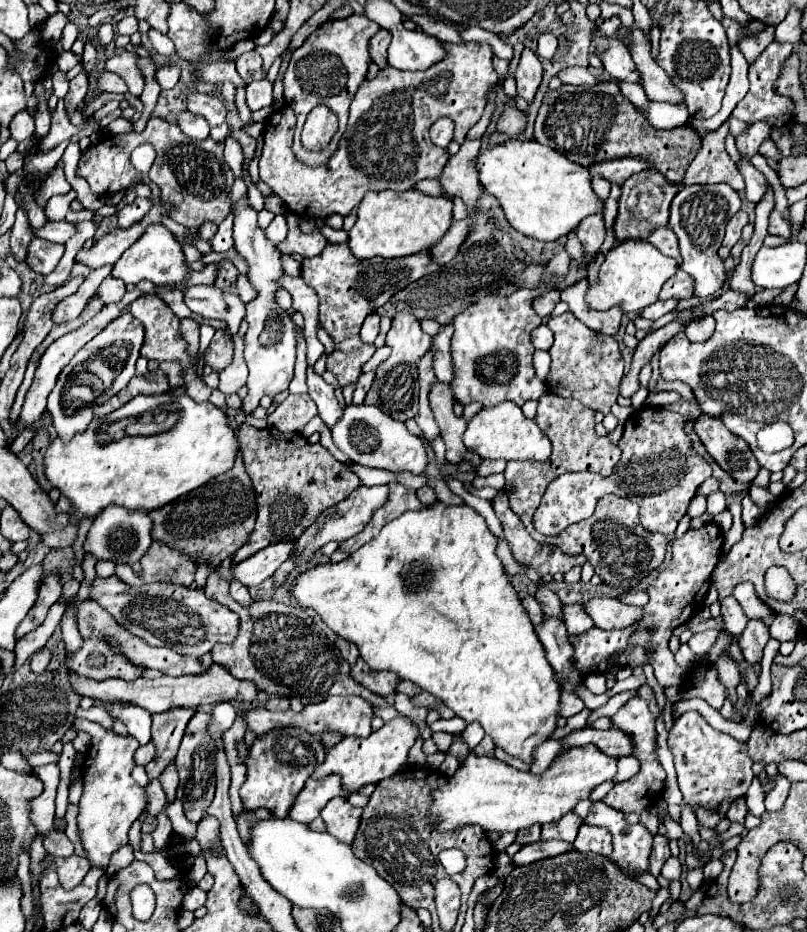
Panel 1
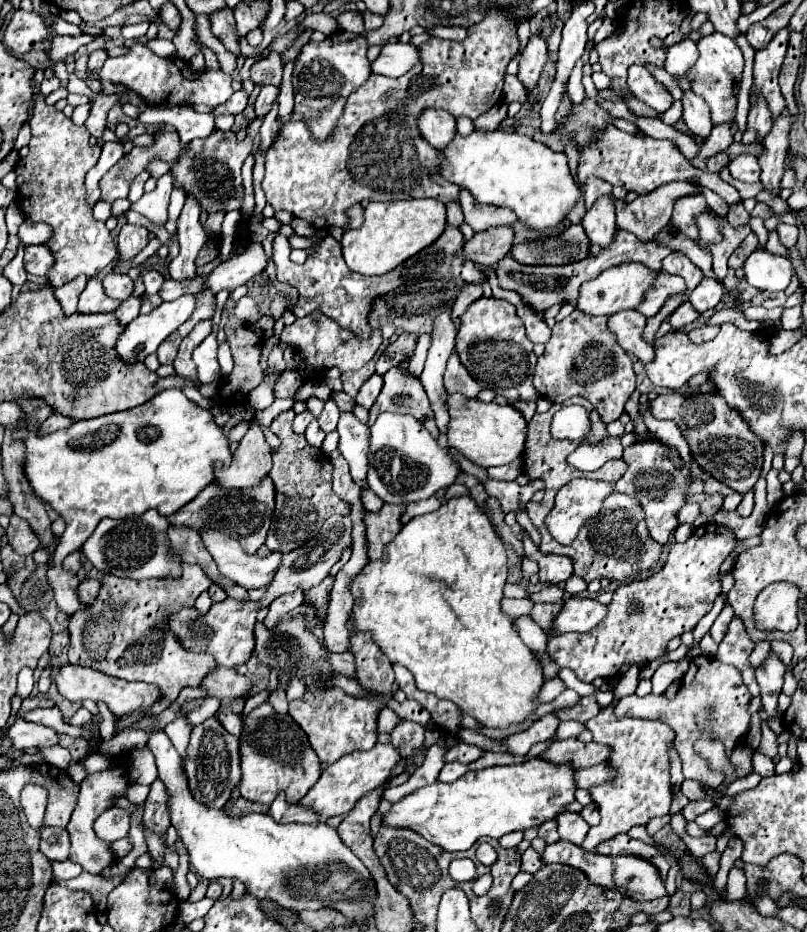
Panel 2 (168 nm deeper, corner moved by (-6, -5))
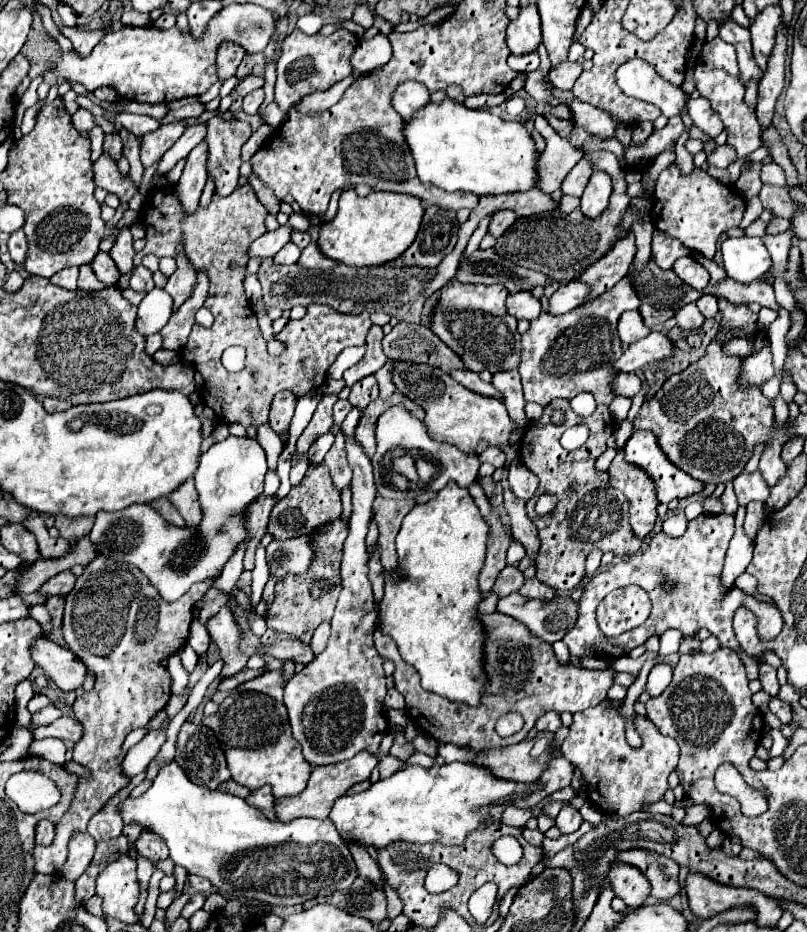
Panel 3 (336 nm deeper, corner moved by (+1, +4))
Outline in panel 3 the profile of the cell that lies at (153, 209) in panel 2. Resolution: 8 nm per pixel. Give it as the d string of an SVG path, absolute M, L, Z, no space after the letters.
M196 124L196 126L186 128L186 132L184 132L184 134L174 142L174 146L162 156L162 160L160 160L158 166L156 166L156 172L168 174L180 158L186 158L188 152L202 142L204 136L206 136L206 124Z

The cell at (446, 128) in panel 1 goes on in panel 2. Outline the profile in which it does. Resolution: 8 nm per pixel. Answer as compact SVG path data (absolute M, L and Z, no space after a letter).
M443 109L421 111L417 125L421 137L441 153L437 171L443 179L467 189L479 203L511 207L519 221L535 227L539 233L547 227L555 227L581 195L569 173L565 153L553 153L547 145L533 141L529 135L507 133L501 129L473 129L463 137L455 133L455 117Z

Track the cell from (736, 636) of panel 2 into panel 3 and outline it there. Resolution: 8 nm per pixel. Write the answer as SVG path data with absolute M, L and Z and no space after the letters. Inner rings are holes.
M700 514L698 518L694 518L692 522L688 522L688 530L684 536L680 538L672 538L664 532L658 532L652 540L650 540L650 546L646 548L644 554L634 554L630 556L628 560L620 560L616 562L614 566L608 566L606 570L598 572L596 576L590 578L590 582L586 584L584 588L584 596L580 598L580 610L578 610L578 622L576 626L562 638L562 642L568 646L570 654L572 656L594 656L594 658L620 658L620 656L626 656L632 648L636 646L642 646L646 642L648 636L652 634L662 634L664 630L668 628L678 628L682 634L696 634L700 628L706 628L710 630L718 640L720 640L720 646L726 646L726 648L732 648L738 652L738 656L742 658L744 666L746 666L746 674L748 674L748 680L754 680L758 678L758 662L748 656L736 636L734 636L734 630L732 630L732 616L734 616L734 610L738 606L742 606L750 610L757 618L758 625L757 631L762 640L772 640L780 634L782 630L782 614L778 610L778 606L769 605L763 602L758 601L751 595L747 595L742 590L736 590L736 588L722 588L720 586L720 572L722 572L722 564L724 564L724 554L726 554L726 548L728 548L728 542L734 534L734 516L728 516L728 514L718 514L718 516L710 516L710 514ZM630 584L638 584L640 588L644 588L652 600L652 612L648 616L648 620L636 628L636 630L630 630L630 632L624 632L622 636L604 636L602 632L592 632L594 628L598 630L598 624L596 624L596 608L598 604L604 600L606 594L610 594L612 590L616 590L618 586L630 586Z

